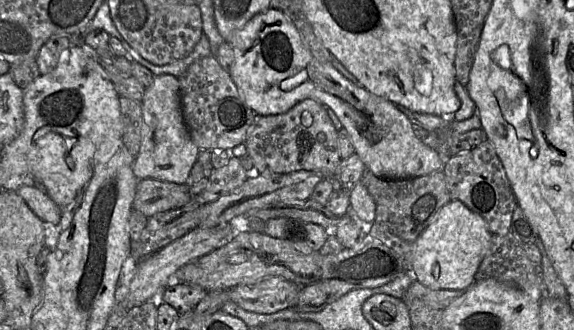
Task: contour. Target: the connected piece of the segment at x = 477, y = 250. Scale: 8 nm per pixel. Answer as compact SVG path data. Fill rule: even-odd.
M451 200L437 213L433 222L413 246L413 280L434 290L461 290L475 282L476 272L491 246L492 234L486 221L459 200Z

